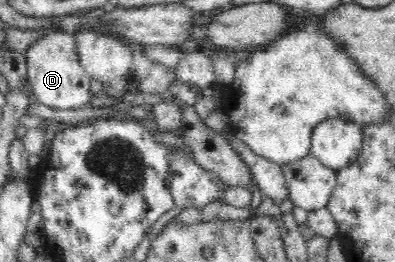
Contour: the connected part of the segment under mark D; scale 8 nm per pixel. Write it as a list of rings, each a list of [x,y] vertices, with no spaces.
[[[64,30],[46,32],[24,51],[27,63],[27,78],[36,101],[56,109],[78,109],[94,104],[91,92],[92,79],[80,65],[75,44],[75,34]]]

